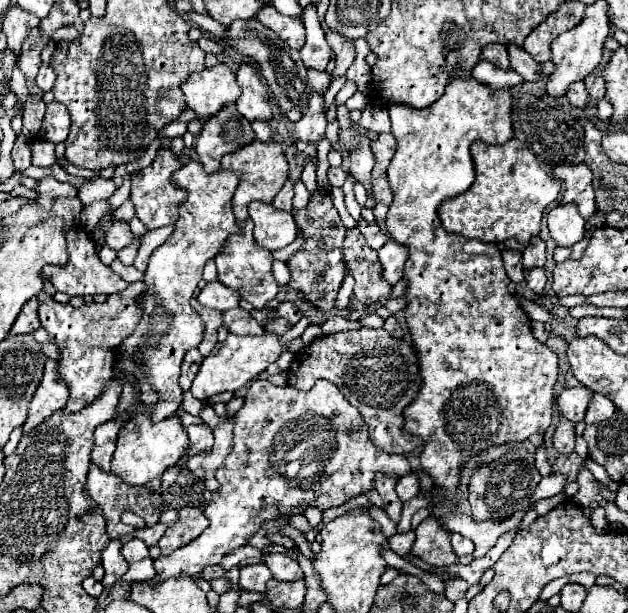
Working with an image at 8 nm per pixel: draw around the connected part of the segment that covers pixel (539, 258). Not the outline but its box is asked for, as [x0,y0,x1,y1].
[523,238,545,268]

